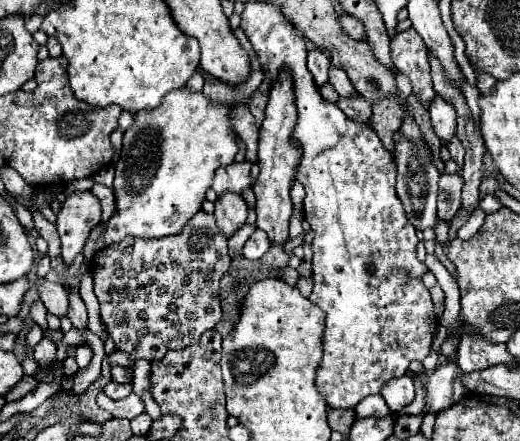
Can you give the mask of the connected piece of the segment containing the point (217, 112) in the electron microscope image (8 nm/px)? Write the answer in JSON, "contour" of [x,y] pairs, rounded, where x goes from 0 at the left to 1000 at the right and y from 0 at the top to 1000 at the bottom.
{"contour":[[[346,197],[327,206],[304,247],[265,252],[258,279],[238,297],[235,347],[223,370],[223,488],[204,506],[185,569],[242,533],[288,542],[342,533],[396,456],[412,388],[450,365],[458,347],[446,293],[446,243],[412,243],[388,206]]]}

